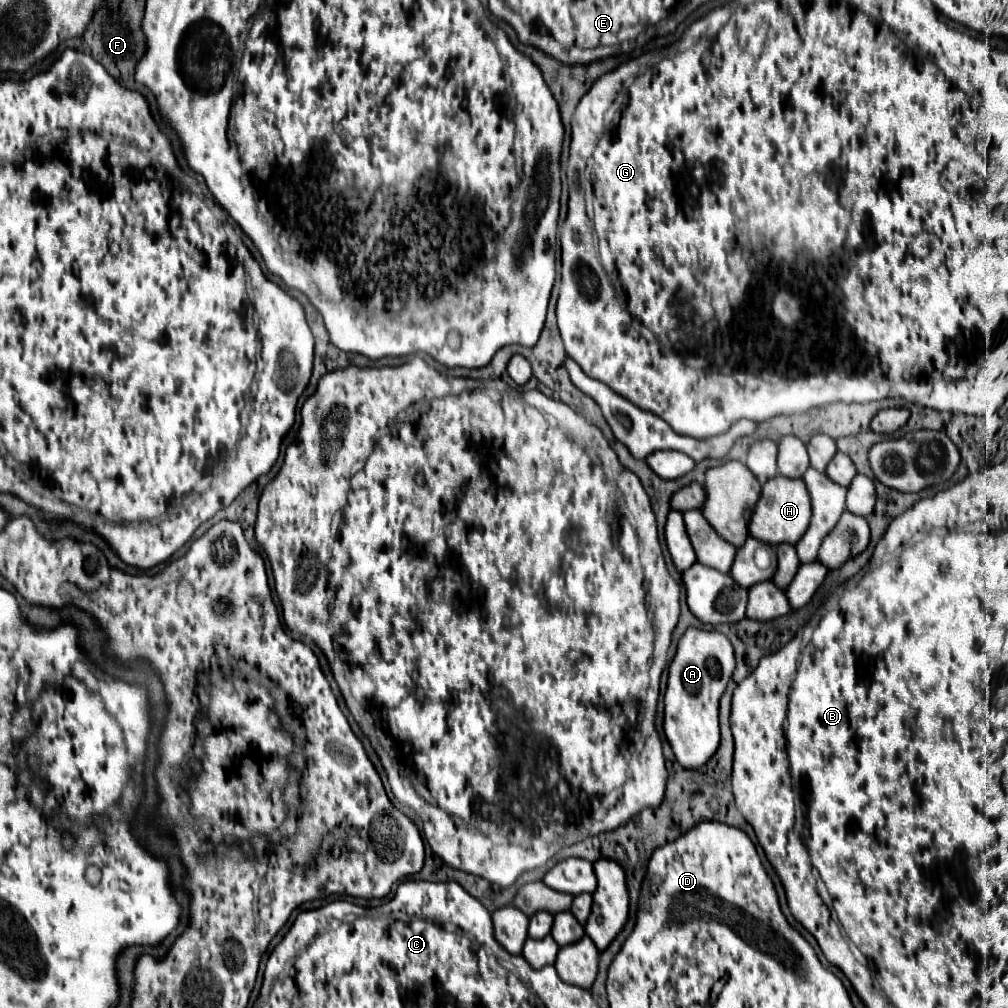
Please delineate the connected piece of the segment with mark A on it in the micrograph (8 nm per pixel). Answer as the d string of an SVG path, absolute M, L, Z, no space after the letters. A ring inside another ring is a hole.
M688 628L678 642L676 656L668 670L668 688L664 696L664 734L676 754L676 760L690 770L704 766L720 742L718 702L736 668L734 646L728 636L716 630Z

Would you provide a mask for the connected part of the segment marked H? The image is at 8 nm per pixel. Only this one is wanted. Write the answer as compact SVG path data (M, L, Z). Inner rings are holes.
M776 476L768 480L762 486L762 496L754 508L752 520L750 520L750 536L756 540L762 540L766 544L796 544L800 536L808 530L812 518L812 502L810 502L810 492L804 484L802 478L786 478L786 476Z

